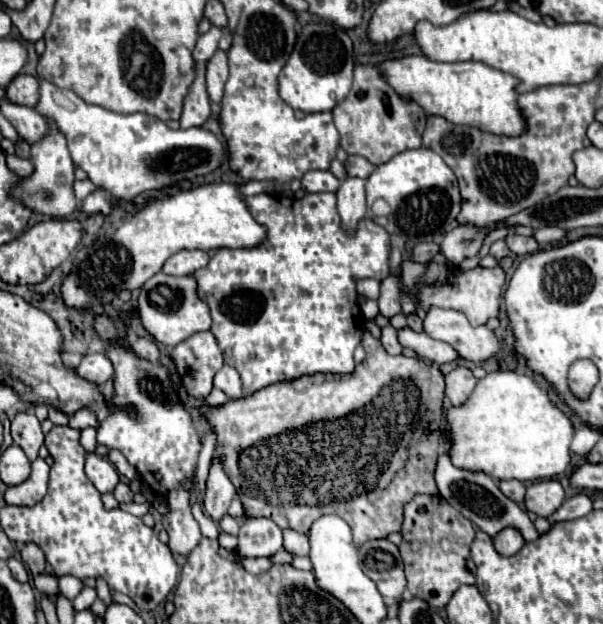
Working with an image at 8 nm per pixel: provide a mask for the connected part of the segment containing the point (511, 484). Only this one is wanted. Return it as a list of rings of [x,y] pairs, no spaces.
[[[500,481],[498,487],[514,503],[522,503],[524,501],[524,491],[526,491],[524,483],[520,483],[520,481]]]

